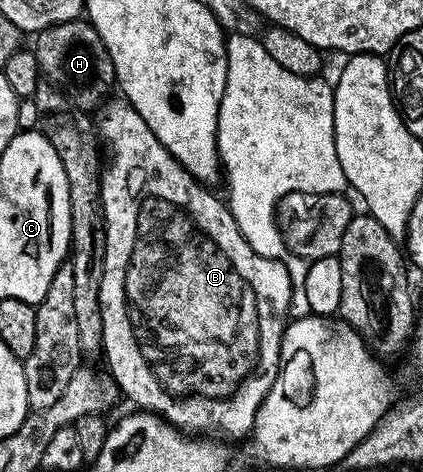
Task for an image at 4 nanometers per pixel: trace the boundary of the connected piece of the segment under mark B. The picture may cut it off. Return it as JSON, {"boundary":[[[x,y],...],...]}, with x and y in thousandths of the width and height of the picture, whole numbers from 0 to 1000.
{"boundary":[[[265,208],[260,216],[241,229],[243,246],[229,252],[229,286],[239,297],[241,309],[251,314],[248,352],[239,362],[239,377],[243,390],[239,392],[239,426],[243,428],[243,466],[253,479],[253,508],[248,511],[248,578],[239,587],[239,672],[243,674],[243,742],[241,750],[253,752],[253,778],[272,814],[279,816],[284,831],[293,839],[303,837],[322,856],[322,864],[355,871],[359,879],[374,879],[381,888],[392,888],[409,905],[421,905],[435,917],[506,917],[518,926],[537,926],[527,922],[574,922],[574,926],[591,924],[598,900],[603,898],[603,877],[617,858],[617,850],[626,850],[626,841],[636,833],[636,824],[645,816],[645,807],[660,788],[660,742],[664,739],[664,722],[669,720],[669,697],[681,682],[683,665],[678,657],[688,650],[688,583],[678,576],[678,566],[669,557],[657,557],[650,549],[629,549],[622,540],[610,540],[615,534],[589,519],[584,500],[565,489],[560,468],[551,468],[546,458],[546,441],[537,436],[525,419],[518,422],[506,413],[506,403],[492,400],[470,381],[456,377],[426,345],[407,333],[400,316],[390,316],[390,307],[381,307],[381,299],[371,299],[371,290],[362,282],[362,273],[352,273],[352,265],[343,265],[343,256],[324,239],[324,231],[314,231],[310,220],[293,214],[288,208]]]}

